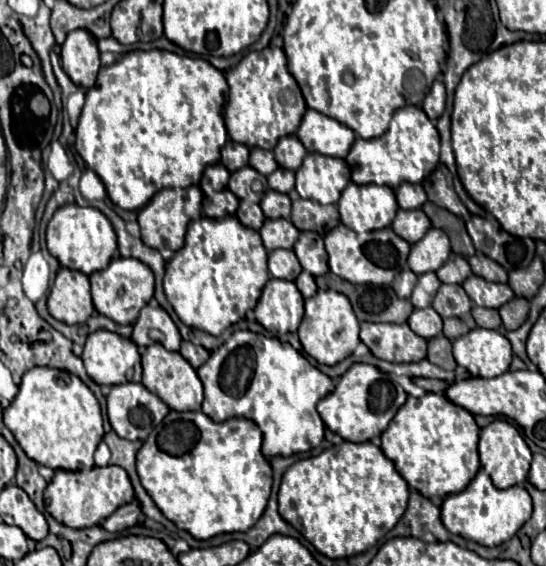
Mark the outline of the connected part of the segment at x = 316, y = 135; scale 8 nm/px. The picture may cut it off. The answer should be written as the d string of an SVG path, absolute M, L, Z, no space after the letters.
M308 109L296 137L302 141L302 145L310 153L320 153L328 157L340 157L344 159L356 139L354 131L344 127L332 117L320 115L318 111Z

